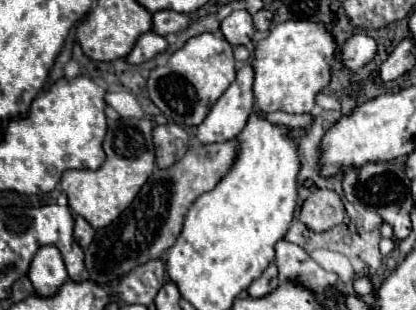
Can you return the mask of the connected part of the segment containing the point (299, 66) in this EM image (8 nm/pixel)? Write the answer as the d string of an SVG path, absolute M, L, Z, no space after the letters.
M287 20L273 26L267 38L253 48L251 66L255 70L253 94L261 112L283 110L289 114L307 114L315 106L315 94L329 84L335 42L323 24L309 20Z

